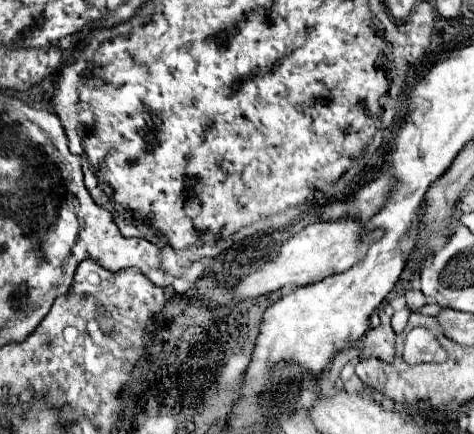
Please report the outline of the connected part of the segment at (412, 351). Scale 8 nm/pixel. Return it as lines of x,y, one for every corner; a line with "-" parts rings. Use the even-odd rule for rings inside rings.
427,329
411,330
405,339
403,359
409,364
441,363
447,359
441,345
435,341
435,337
-
414,333
419,333
414,335

